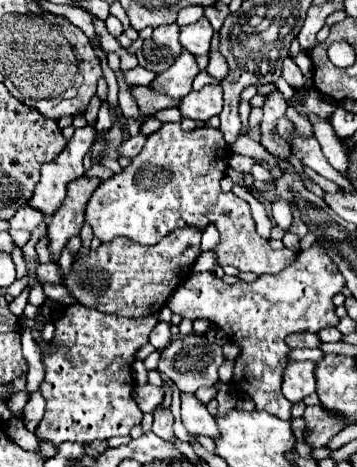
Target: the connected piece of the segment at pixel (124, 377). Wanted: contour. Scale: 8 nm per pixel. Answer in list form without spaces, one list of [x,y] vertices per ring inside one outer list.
[[[71,304],[59,312],[53,320],[55,336],[51,346],[55,348],[49,354],[43,354],[45,378],[41,382],[41,394],[47,402],[45,416],[35,428],[35,436],[39,442],[63,444],[63,442],[79,442],[89,444],[93,440],[109,440],[113,436],[129,436],[131,428],[141,422],[143,412],[133,400],[133,378],[131,364],[135,362],[135,354],[141,346],[149,342],[149,334],[157,324],[157,316],[149,316],[149,320],[121,320],[119,316],[107,316],[103,312],[91,310],[83,304]]]

